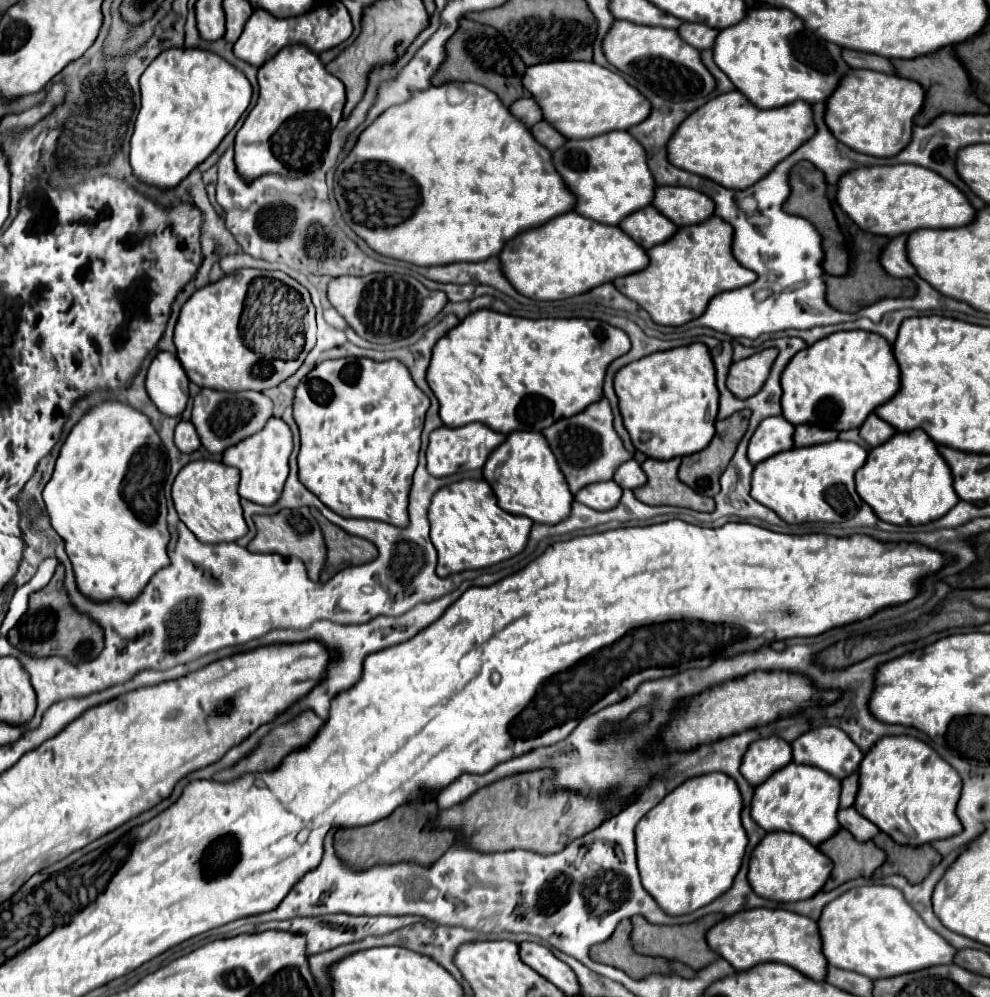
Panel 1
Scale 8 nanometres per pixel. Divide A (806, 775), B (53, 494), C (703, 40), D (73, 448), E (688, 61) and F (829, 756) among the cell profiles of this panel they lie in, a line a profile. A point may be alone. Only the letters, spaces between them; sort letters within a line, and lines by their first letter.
A
B D
C
E
F

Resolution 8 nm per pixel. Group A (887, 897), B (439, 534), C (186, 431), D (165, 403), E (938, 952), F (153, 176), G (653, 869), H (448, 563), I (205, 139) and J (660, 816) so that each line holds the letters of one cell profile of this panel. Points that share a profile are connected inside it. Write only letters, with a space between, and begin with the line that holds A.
A E
B H
C
D
F I
G J

